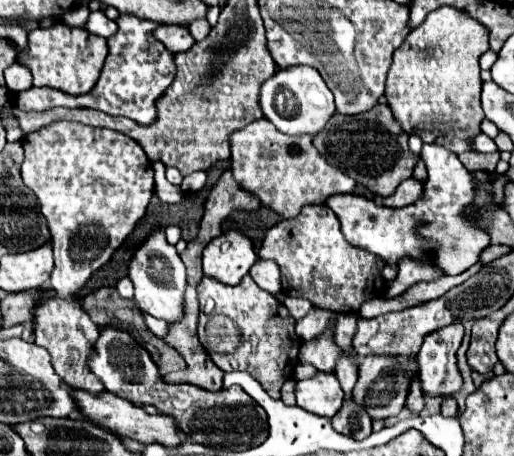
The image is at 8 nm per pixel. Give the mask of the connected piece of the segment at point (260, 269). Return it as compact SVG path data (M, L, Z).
M259 260L259 262L255 262L255 266L251 268L251 278L257 282L257 286L267 290L269 294L273 294L273 296L281 294L279 266L273 260Z

